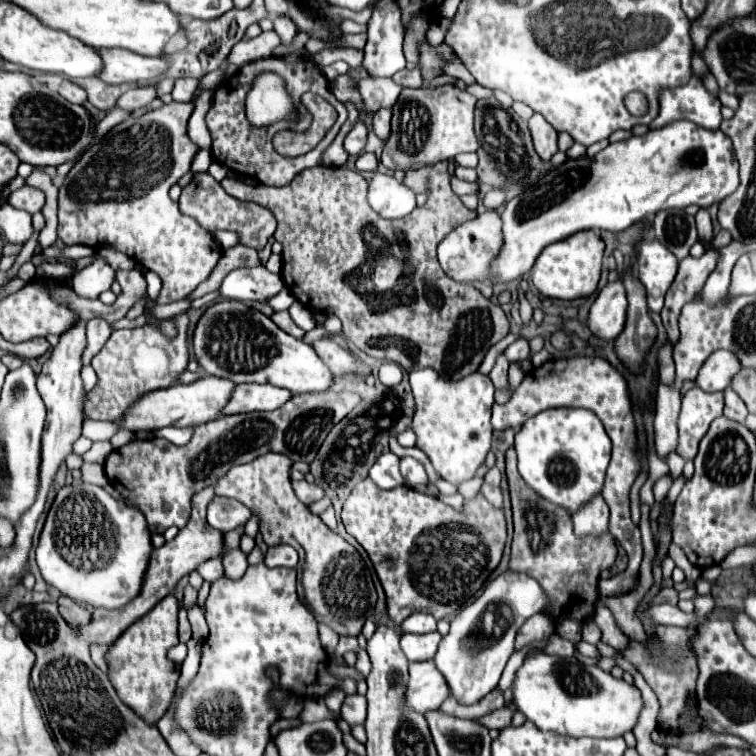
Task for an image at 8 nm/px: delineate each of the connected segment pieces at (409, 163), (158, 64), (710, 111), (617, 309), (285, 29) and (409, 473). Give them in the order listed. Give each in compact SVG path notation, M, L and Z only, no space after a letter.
M440 85L434 89L402 89L392 107L392 135L382 151L382 165L386 169L420 169L438 161L448 161L458 153L478 149L474 137L474 105L476 97L456 85Z
M98 49L102 69L96 75L104 83L148 83L160 77L166 61L158 57L144 57L128 49Z
M692 77L686 85L678 89L668 89L660 97L660 113L650 123L650 129L660 129L662 125L686 119L706 129L718 129L722 115L720 115L720 101L714 99L698 81Z
M618 277L618 281L608 283L596 297L594 305L590 307L588 313L588 329L592 331L592 335L610 341L616 339L620 335L620 331L624 329L624 321L626 321L626 291L622 285L622 279Z
M282 15L282 17L274 17L274 29L276 33L282 37L282 43L288 45L292 41L292 37L296 35L296 25L294 21L290 21L290 17Z
M402 457L400 469L402 469L402 475L406 477L406 481L408 481L410 487L414 487L418 483L428 483L426 469L424 469L424 465L418 459L414 459L414 457Z

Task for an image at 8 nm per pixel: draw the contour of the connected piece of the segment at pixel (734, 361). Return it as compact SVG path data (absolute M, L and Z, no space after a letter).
M726 349L714 351L702 365L696 385L702 387L704 391L724 391L740 369L742 369L742 365L740 365L736 353L726 351Z

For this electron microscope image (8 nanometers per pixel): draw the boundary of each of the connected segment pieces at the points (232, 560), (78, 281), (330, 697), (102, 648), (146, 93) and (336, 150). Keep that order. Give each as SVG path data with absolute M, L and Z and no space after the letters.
M236 547L236 549L228 549L228 551L224 553L222 561L224 561L224 571L226 571L226 575L230 575L230 577L234 577L234 579L242 577L244 571L248 569L246 553L244 553L240 547Z
M94 255L92 263L74 275L72 287L78 295L86 299L98 299L98 295L108 289L108 283L114 281L116 281L116 271L106 263L104 257Z
M332 691L332 693L328 693L326 697L324 697L324 701L326 701L326 705L330 707L330 711L334 711L334 713L338 713L340 711L340 705L342 705L342 701L344 701L344 693L342 691Z
M92 643L90 645L90 653L92 653L92 661L106 673L108 671L108 665L106 665L106 661L104 661L104 655L106 655L106 651L110 649L110 645L100 645L100 643Z
M156 85L136 87L136 89L126 91L126 93L118 99L118 107L128 109L128 111L134 111L134 109L140 109L140 107L152 103L154 99L156 99Z
M346 103L346 107L350 107L348 123L340 129L338 137L336 137L336 139L330 143L330 147L322 153L322 165L328 165L328 167L342 167L342 165L346 163L346 159L348 159L348 153L344 151L342 141L344 141L346 133L352 129L352 125L354 125L354 121L356 121L356 117L358 117L358 111L356 111L356 107L354 107L352 103Z

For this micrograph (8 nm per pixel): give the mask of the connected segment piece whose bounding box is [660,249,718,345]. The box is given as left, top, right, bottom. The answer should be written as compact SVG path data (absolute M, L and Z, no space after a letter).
M714 249L706 251L700 259L686 257L680 261L678 275L676 275L672 287L668 289L666 303L660 311L662 323L668 331L668 339L672 345L676 345L680 339L680 335L678 335L678 313L680 313L680 309L686 303L696 301L700 297L702 287L710 275L710 271L714 271L714 267L716 267L716 261L718 261L718 253Z

